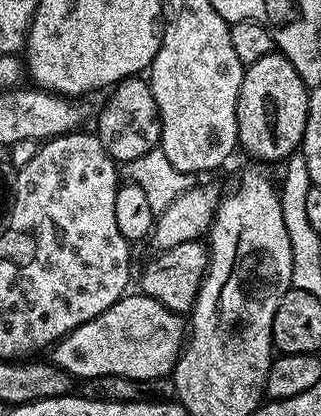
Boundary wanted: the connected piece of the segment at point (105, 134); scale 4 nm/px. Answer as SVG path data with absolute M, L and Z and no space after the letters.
M144 77L123 79L120 83L115 84L107 92L107 95L108 100L105 101L104 108L100 111L100 120L97 121L96 128L94 128L94 134L96 138L102 141L106 153L110 153L112 159L125 165L134 161L135 158L140 158L143 154L150 153L152 150L159 148L160 114L158 113L158 105L154 101L151 82Z

